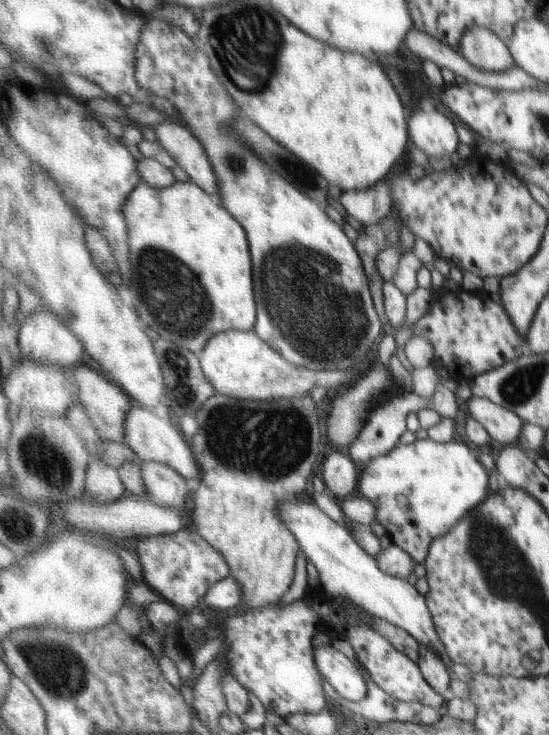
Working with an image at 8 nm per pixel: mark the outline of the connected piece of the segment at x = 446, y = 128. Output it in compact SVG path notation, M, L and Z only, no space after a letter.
M437 109L413 112L408 117L408 134L412 145L429 157L450 156L461 144L452 120Z

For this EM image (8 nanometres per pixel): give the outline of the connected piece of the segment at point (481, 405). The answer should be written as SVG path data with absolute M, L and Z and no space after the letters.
M474 396L468 401L468 410L494 442L518 445L524 422L515 412L491 400Z

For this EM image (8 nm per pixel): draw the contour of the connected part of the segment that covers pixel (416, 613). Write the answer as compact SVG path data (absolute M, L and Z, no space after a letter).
M306 498L284 503L282 516L299 538L302 551L317 567L323 587L332 597L348 600L349 604L361 611L406 629L420 646L434 649L449 668L452 662L447 658L445 648L436 634L427 601L414 586L381 570L378 559L362 550L348 530L332 520L313 500Z

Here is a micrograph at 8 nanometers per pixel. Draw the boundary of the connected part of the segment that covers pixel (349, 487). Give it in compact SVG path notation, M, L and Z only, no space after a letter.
M344 450L333 452L324 463L322 469L324 482L331 494L346 498L357 492L358 472L354 461Z

